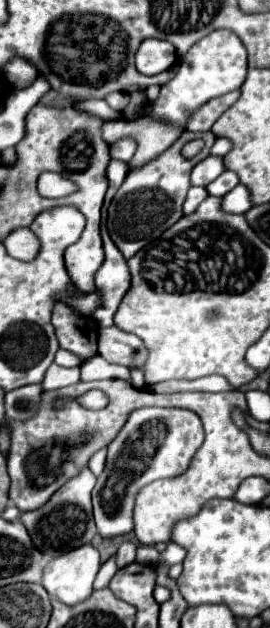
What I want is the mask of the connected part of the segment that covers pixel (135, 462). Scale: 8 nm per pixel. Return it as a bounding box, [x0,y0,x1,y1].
[92,408,204,538]

